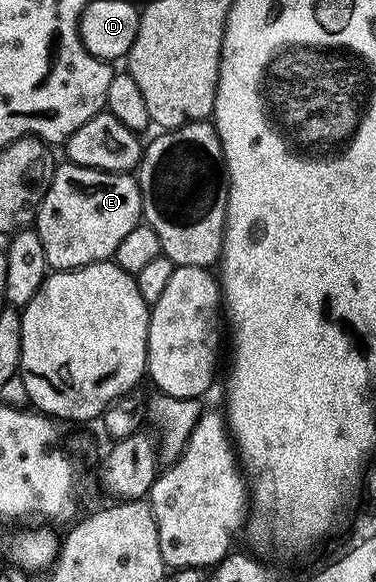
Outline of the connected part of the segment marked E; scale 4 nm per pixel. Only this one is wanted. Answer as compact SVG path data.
M62 162L54 169L48 190L38 207L36 231L44 246L50 268L69 270L82 268L91 262L102 262L110 256L130 236L130 231L142 220L142 191L137 179L128 172L105 172L95 168L85 168L79 164Z

